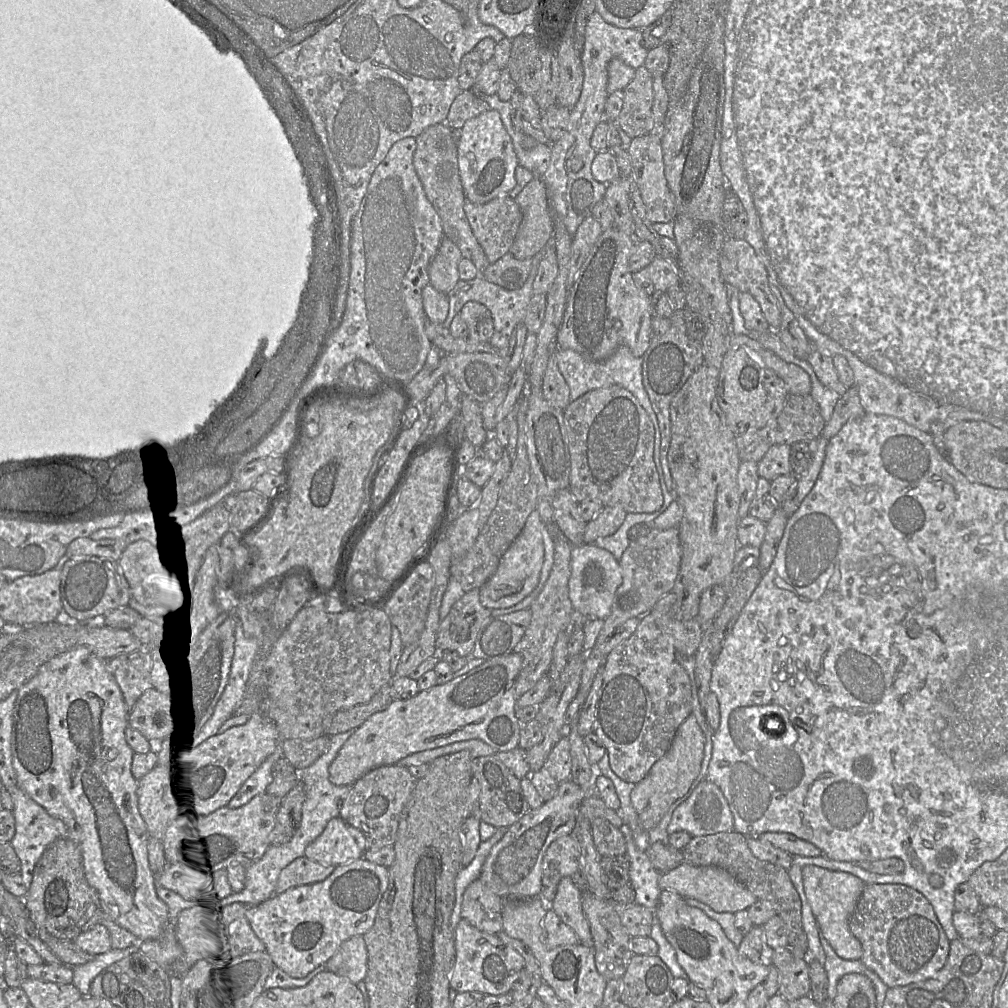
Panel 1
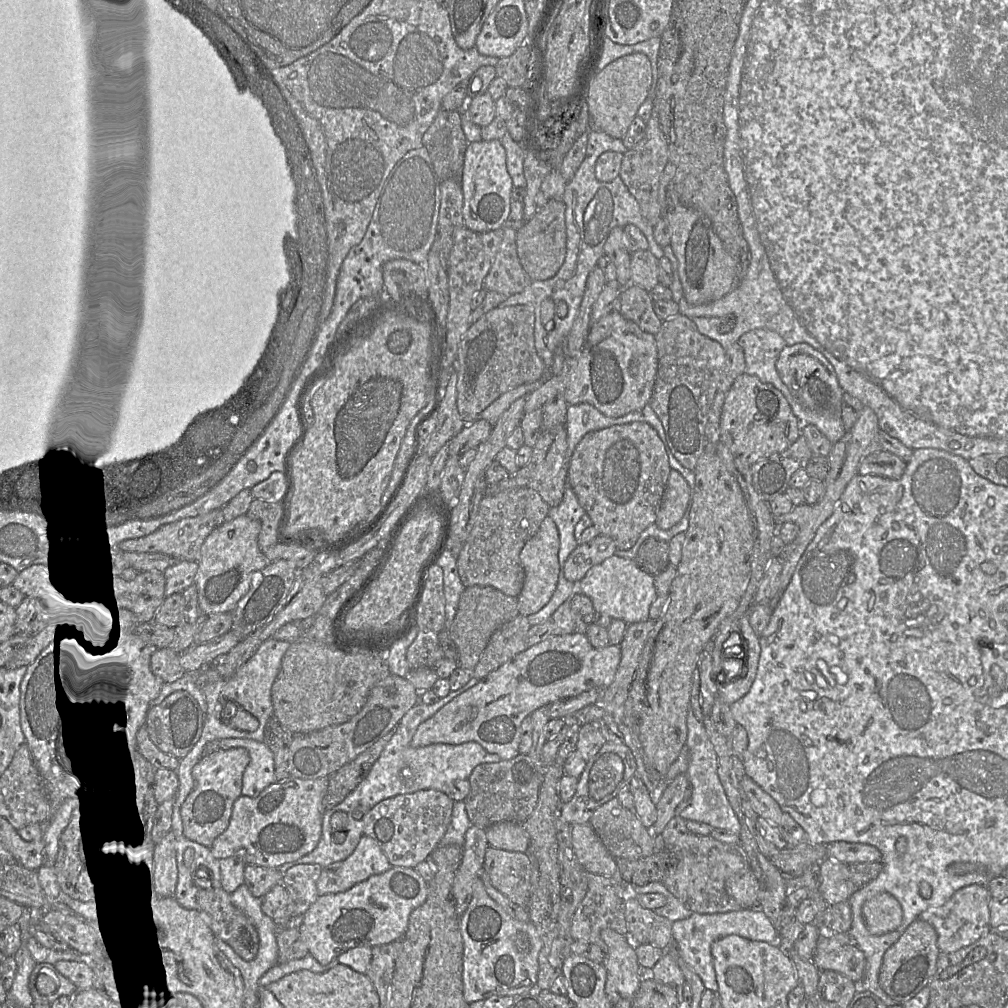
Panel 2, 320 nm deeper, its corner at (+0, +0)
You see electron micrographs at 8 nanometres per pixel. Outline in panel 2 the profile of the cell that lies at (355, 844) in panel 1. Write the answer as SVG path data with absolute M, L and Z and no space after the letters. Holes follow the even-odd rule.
M363 835L346 859L322 867L317 881L320 895L344 892L372 875L381 874L392 865L372 838Z

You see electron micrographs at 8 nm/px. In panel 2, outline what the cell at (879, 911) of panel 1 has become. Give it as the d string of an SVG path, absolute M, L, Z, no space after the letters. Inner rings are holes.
M969 885L956 891L942 906L929 907L918 918L928 922L935 929L940 953L954 952L975 943L991 932L989 909L991 899L986 885Z

